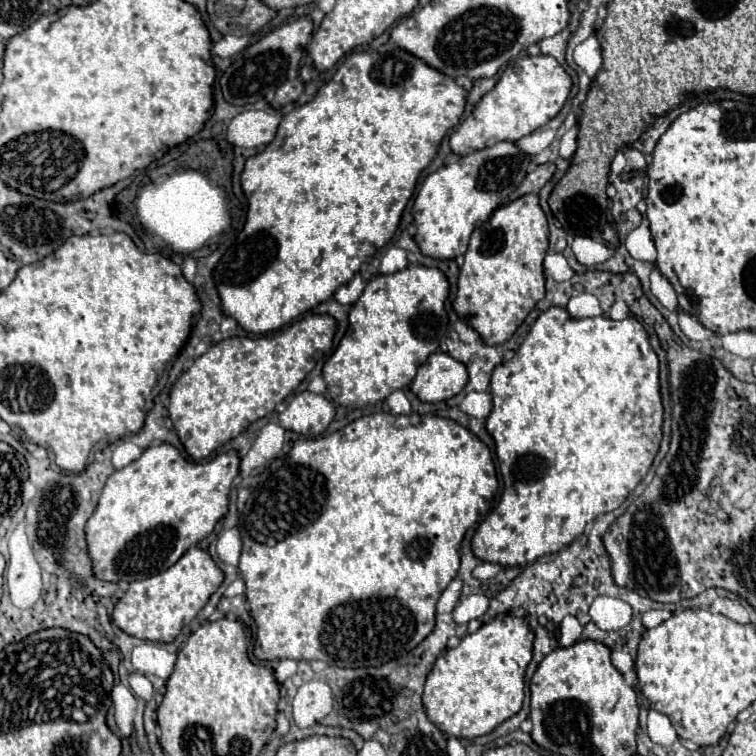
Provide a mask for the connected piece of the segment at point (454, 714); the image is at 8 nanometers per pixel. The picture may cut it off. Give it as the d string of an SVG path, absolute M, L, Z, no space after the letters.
M509 614L493 618L475 634L461 638L457 648L443 652L429 670L423 708L447 736L477 738L515 716L523 704L525 668L533 658L533 634L525 620Z

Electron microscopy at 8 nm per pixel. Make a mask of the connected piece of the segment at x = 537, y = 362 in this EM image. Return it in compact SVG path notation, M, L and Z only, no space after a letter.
M549 308L541 312L541 316L535 320L533 328L525 336L523 344L515 352L515 356L501 366L497 366L491 374L491 386L489 394L493 398L493 410L487 416L485 428L489 436L495 440L495 452L499 460L499 470L503 478L503 494L499 498L499 504L489 512L489 516L477 526L473 538L471 538L471 550L473 554L491 564L499 566L519 566L525 568L539 560L541 556L553 554L569 546L593 518L611 512L619 508L625 498L635 490L635 486L645 478L661 442L661 424L663 424L663 406L661 406L661 394L659 394L659 360L649 344L649 336L643 330L643 326L635 318L625 320L609 320L605 316L597 318L583 318L583 320L571 320L563 308Z

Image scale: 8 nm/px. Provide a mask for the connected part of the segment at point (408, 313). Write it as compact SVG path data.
M407 266L405 270L401 270L401 272L395 272L395 274L387 274L387 276L375 276L373 280L369 280L367 282L367 286L365 286L365 290L363 290L363 294L361 294L361 298L351 306L351 310L349 310L349 328L347 328L347 332L345 332L345 336L339 340L339 344L337 344L337 348L333 350L333 354L325 360L325 364L323 364L323 380L325 380L325 384L327 384L327 396L329 396L329 400L331 402L335 402L335 404L339 404L339 406L357 406L357 408L361 408L361 406L365 406L365 404L375 404L377 400L385 400L391 392L395 392L395 390L403 390L403 388L407 388L411 382L413 382L413 378L415 378L415 374L417 374L417 366L421 366L427 358L429 358L429 354L433 354L433 352L437 352L439 350L439 342L441 342L441 338L445 338L447 336L447 330L449 330L449 318L447 318L447 312L445 312L445 300L449 298L449 282L447 282L447 278L445 278L445 274L439 270L439 268L427 268L427 266Z

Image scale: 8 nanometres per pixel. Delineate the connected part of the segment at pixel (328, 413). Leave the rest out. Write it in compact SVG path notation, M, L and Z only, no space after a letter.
M301 392L287 402L287 408L279 414L279 424L285 430L315 436L327 430L333 416L335 406L325 396Z

